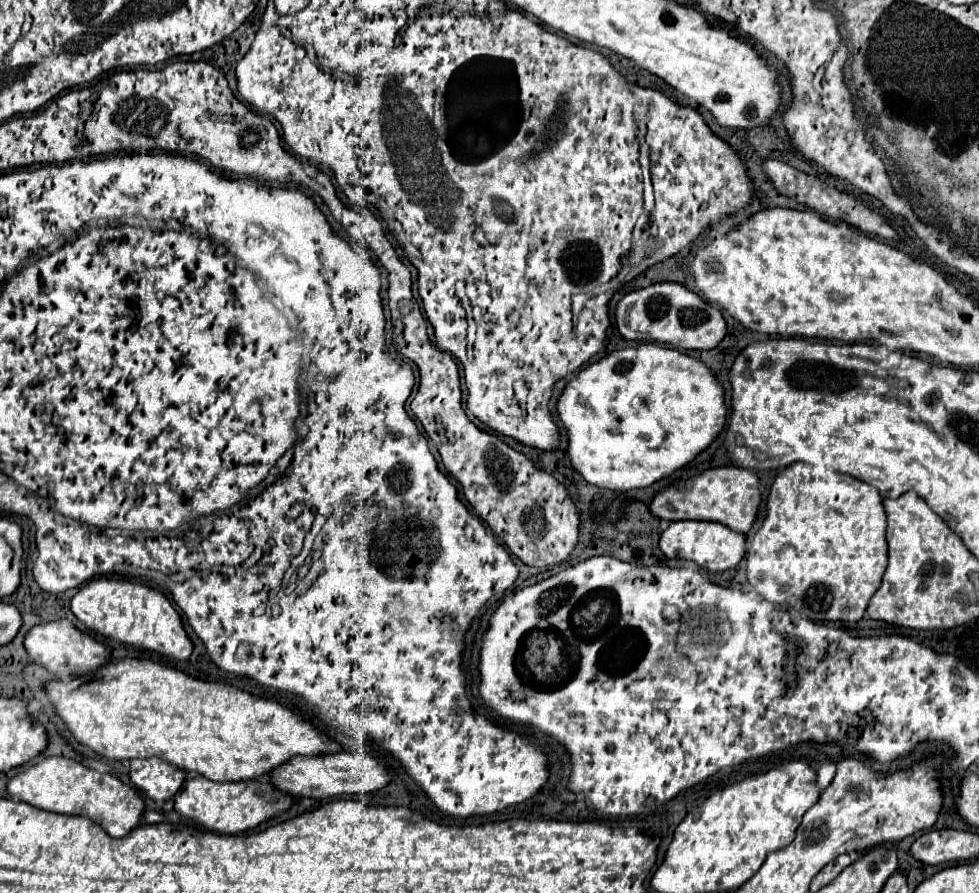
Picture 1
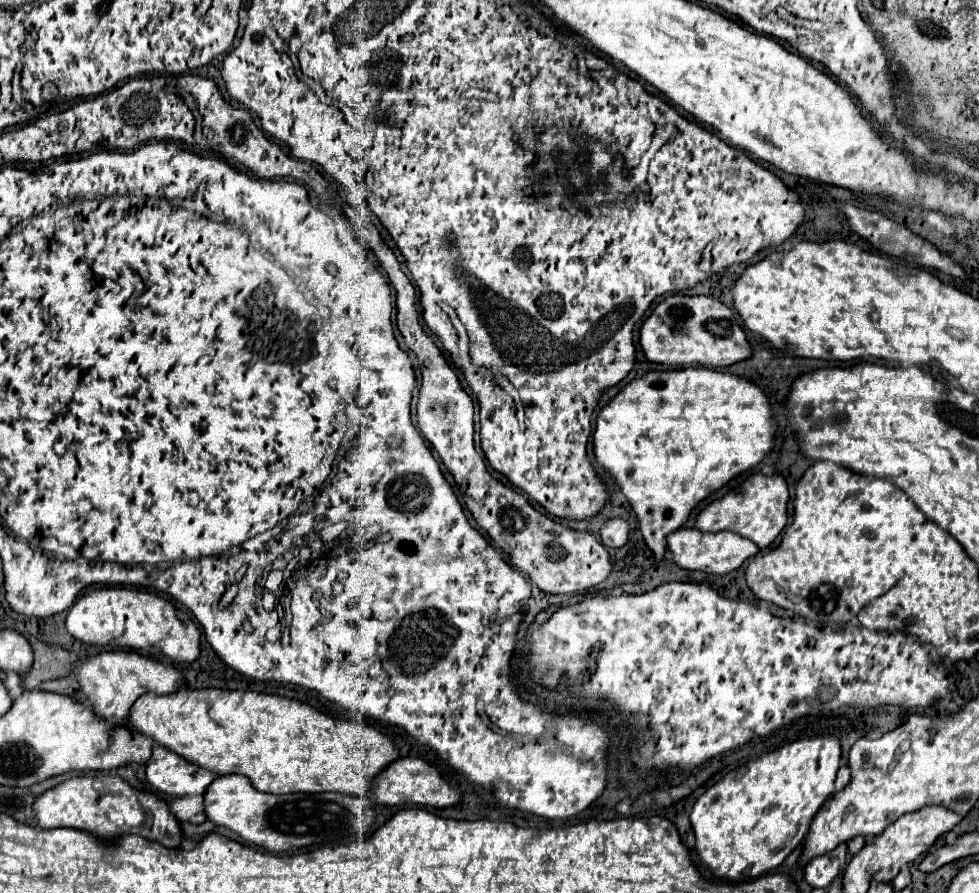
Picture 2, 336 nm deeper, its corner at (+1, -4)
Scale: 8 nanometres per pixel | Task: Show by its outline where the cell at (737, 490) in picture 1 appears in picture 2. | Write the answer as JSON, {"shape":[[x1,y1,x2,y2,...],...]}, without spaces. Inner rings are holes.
{"shape":[[753,474,749,476,739,492,731,492,719,500,713,500,709,506,701,510,697,516,697,528,703,532,719,532,731,530,749,540,753,540,759,548,767,548,787,526,787,504,789,504,789,488,781,474]]}

